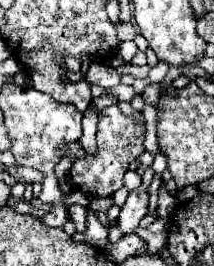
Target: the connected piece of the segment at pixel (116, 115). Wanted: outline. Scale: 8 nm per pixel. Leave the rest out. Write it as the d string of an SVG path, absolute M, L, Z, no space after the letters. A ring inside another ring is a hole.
M111 105L99 113L99 131L97 131L97 153L87 155L75 163L75 171L69 171L77 191L89 197L111 197L117 189L123 187L123 175L131 161L145 153L145 131L147 125L137 117L123 115L119 107Z

